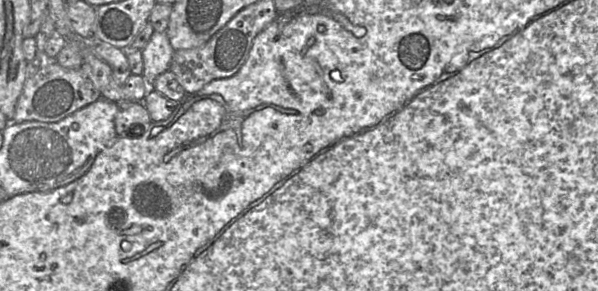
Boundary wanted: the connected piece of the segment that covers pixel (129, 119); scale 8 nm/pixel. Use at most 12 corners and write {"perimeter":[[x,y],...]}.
{"perimeter":[[118,101],[118,137],[136,135],[152,121],[142,102]]}

